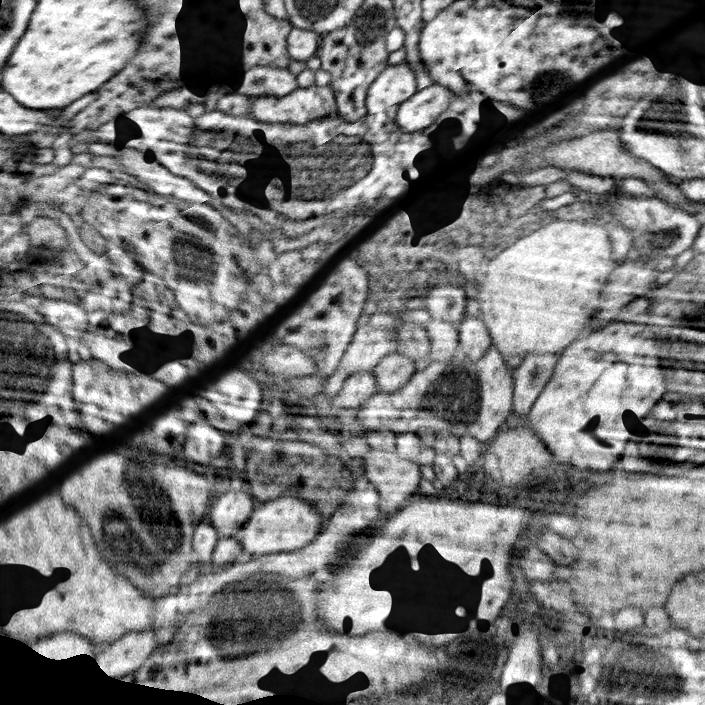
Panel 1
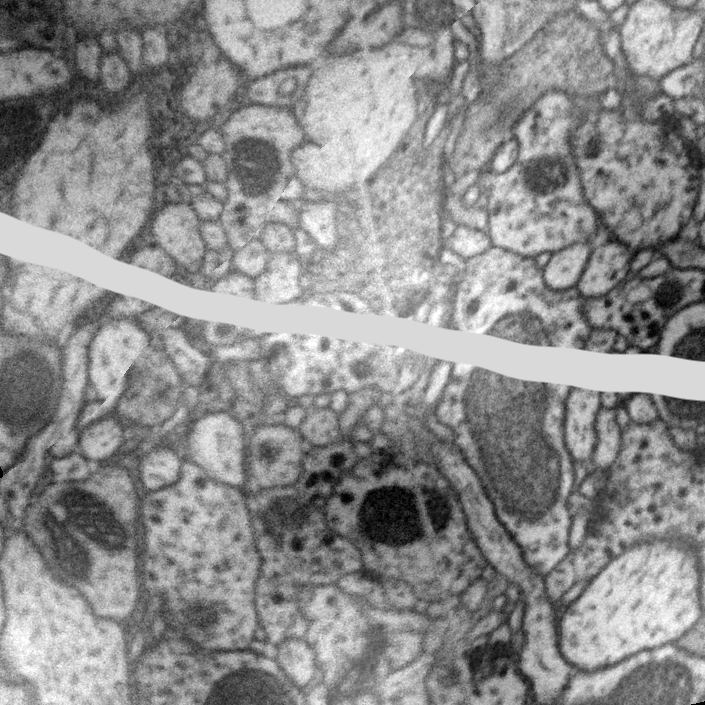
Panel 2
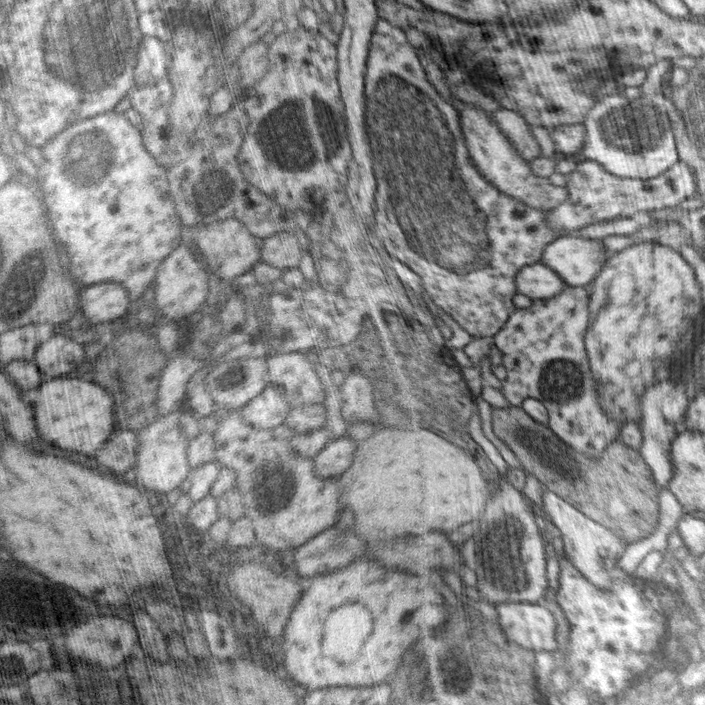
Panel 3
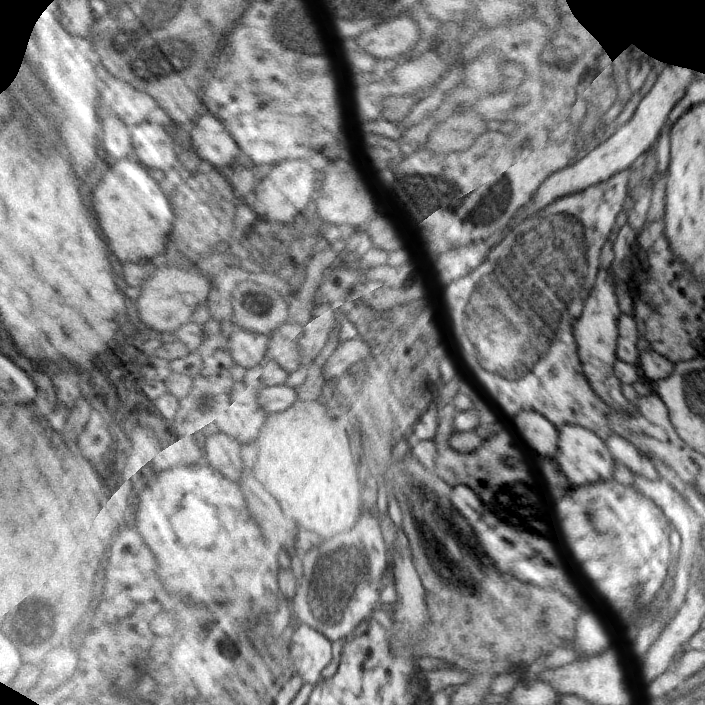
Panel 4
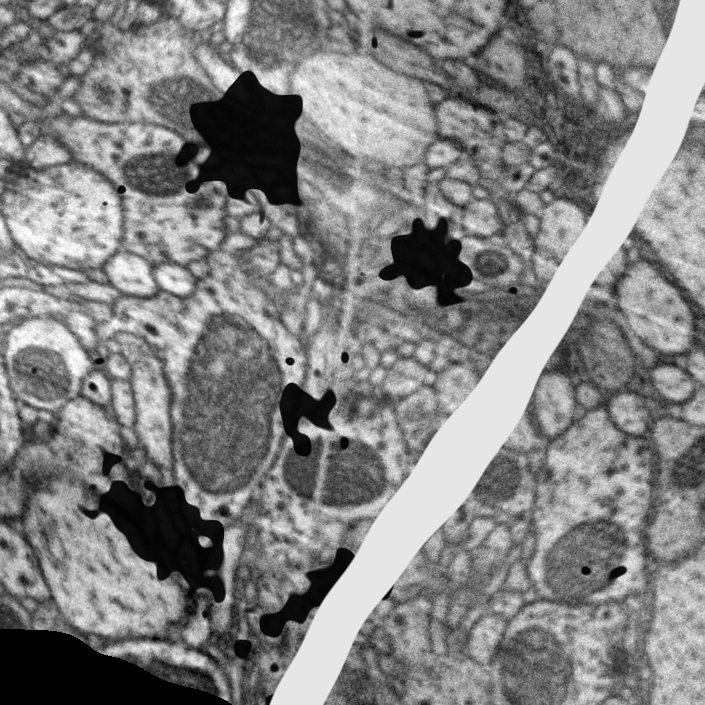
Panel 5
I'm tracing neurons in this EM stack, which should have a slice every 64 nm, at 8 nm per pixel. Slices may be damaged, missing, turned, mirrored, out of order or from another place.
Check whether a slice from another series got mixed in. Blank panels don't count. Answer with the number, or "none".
none

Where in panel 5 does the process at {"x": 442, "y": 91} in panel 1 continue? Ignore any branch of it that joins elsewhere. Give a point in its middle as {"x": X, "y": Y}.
{"x": 174, "y": 278}

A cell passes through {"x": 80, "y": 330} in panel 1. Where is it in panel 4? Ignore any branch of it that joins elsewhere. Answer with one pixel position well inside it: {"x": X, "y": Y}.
{"x": 382, "y": 39}

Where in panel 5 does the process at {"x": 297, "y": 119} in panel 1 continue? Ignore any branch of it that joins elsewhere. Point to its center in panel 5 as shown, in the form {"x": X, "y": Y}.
{"x": 154, "y": 429}

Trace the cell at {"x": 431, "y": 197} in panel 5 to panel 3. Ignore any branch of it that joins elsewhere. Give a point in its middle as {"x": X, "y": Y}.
{"x": 288, "y": 373}

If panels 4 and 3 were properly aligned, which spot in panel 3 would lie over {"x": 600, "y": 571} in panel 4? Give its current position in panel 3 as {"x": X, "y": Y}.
{"x": 652, "y": 324}

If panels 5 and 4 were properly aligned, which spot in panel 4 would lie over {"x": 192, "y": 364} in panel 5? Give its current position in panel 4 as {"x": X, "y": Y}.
{"x": 549, "y": 346}

